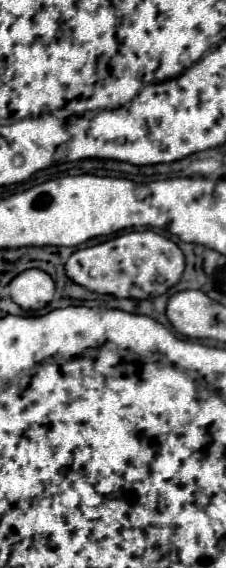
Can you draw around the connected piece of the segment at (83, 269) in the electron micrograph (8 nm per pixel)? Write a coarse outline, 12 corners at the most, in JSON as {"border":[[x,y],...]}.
{"border":[[131,230],[66,261],[96,293],[150,299],[174,287],[184,253]]}

